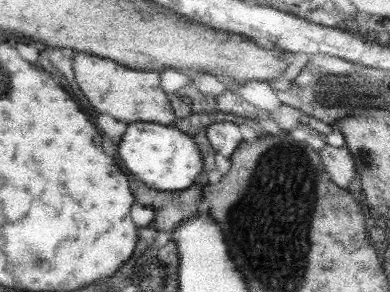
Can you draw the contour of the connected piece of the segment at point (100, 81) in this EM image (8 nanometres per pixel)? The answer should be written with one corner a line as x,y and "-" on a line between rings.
75,52
75,80
83,94
89,98
89,104
99,112
99,114
109,114
117,122
151,122
162,123
167,126
173,124
173,108
169,106
169,100
165,92
159,86
159,74
157,72
141,72
137,70
119,66
111,60
103,60
99,56
91,56
85,52

